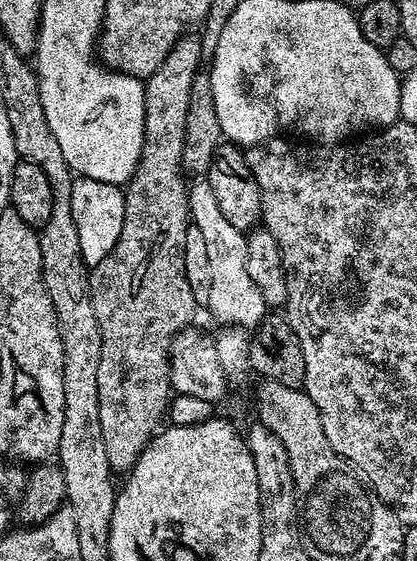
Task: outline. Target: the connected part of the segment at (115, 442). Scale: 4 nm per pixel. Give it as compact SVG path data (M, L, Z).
M185 33L171 49L171 53L163 57L163 65L159 65L159 69L155 69L155 73L144 80L143 153L139 157L135 173L124 188L123 233L119 233L115 249L111 249L111 253L107 253L107 257L103 257L103 261L99 261L99 265L89 271L89 296L101 334L99 425L103 425L103 445L107 445L107 461L110 472L113 473L132 471L149 440L158 434L171 398L169 350L174 337L194 322L193 314L199 310L183 265L183 245L187 245L187 229L191 226L191 220L189 188L181 162L183 141L187 133L191 81L195 81L202 70L201 62L203 56L200 38L196 34L193 36L193 33Z

